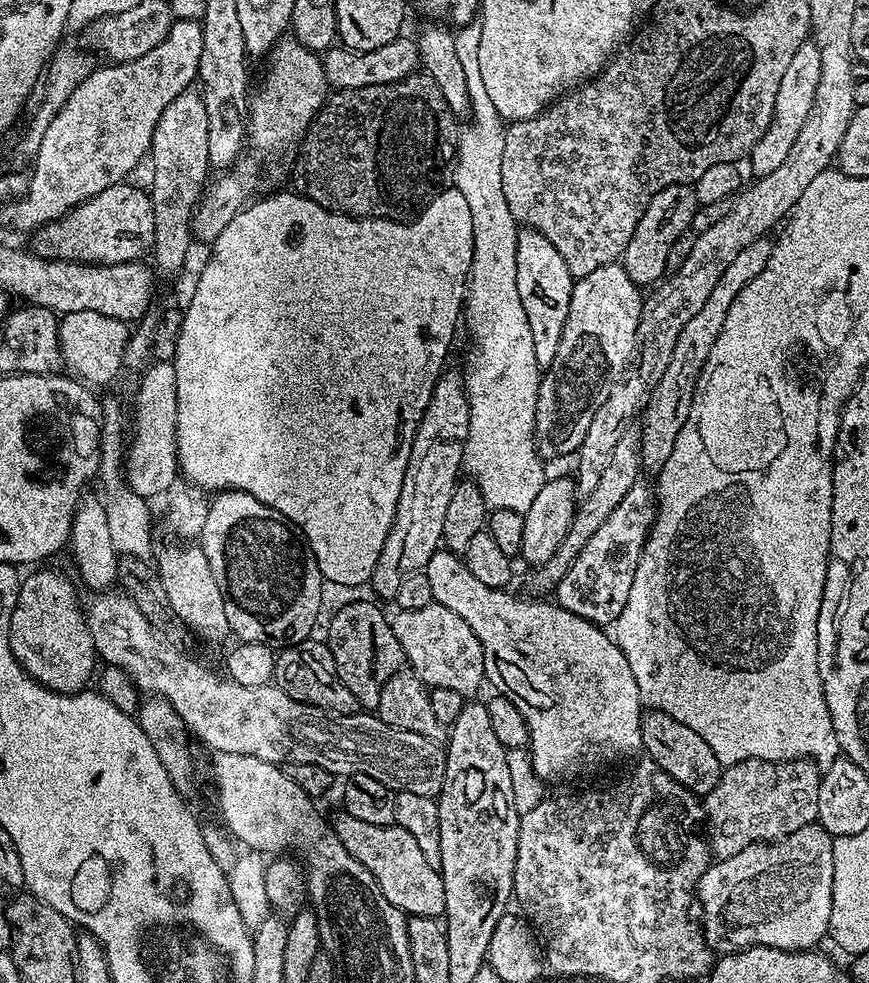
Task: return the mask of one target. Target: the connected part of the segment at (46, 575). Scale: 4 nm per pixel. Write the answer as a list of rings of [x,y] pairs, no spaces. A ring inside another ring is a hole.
[[[44,568],[41,572],[25,575],[20,582],[20,593],[14,614],[10,618],[10,650],[17,662],[24,667],[42,686],[54,690],[58,694],[72,696],[89,687],[88,679],[93,679],[98,668],[96,647],[90,638],[88,621],[85,613],[76,609],[76,588],[60,572],[51,572]]]

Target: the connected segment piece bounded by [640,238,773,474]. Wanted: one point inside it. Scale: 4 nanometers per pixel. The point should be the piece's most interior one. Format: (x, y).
(666, 413)

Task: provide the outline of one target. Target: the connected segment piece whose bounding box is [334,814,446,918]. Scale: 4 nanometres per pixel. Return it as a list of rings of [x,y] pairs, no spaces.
[[[340,814],[334,823],[334,831],[350,855],[374,874],[382,894],[386,894],[386,902],[393,904],[405,917],[443,917],[446,894],[440,873],[426,862],[418,842],[414,842],[413,836],[406,834],[406,830],[397,828],[395,823],[371,825],[359,818]]]

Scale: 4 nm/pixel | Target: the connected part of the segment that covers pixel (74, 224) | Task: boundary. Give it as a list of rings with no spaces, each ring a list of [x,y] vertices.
[[[132,182],[115,184],[102,194],[90,198],[86,203],[71,208],[65,216],[41,224],[34,233],[37,256],[47,256],[50,260],[74,260],[81,264],[121,264],[122,262],[143,261],[152,251],[154,242],[154,206],[147,191],[135,188]]]

